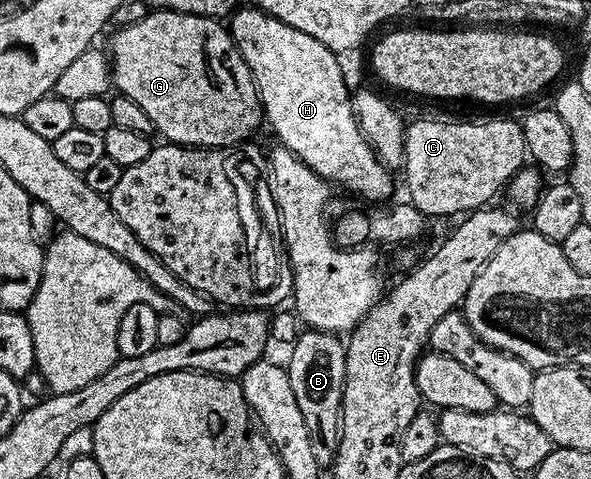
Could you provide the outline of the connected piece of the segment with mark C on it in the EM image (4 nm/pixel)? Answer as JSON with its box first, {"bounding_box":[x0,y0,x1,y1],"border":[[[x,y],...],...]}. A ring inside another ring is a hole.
{"bounding_box":[403,120,527,218],"border":[[[417,120],[414,124],[410,123],[405,129],[405,159],[403,169],[405,168],[405,184],[409,187],[408,199],[419,209],[427,218],[433,216],[457,216],[468,214],[478,208],[484,208],[490,203],[489,200],[497,191],[504,189],[510,178],[519,171],[526,163],[527,153],[525,150],[525,139],[520,123],[513,120],[465,120],[462,124],[456,124],[453,120]]]}

